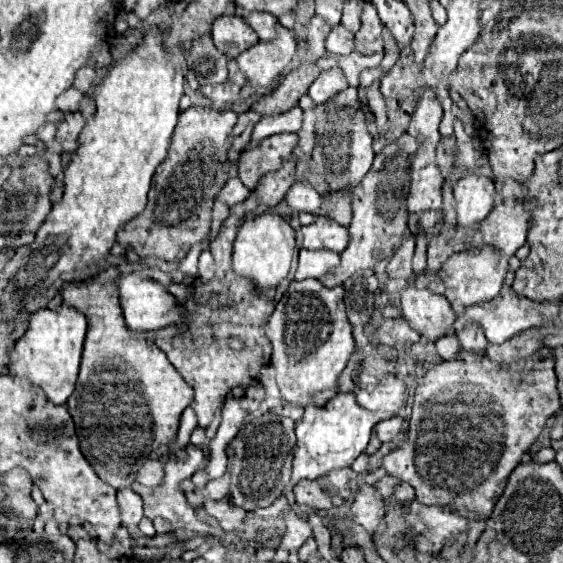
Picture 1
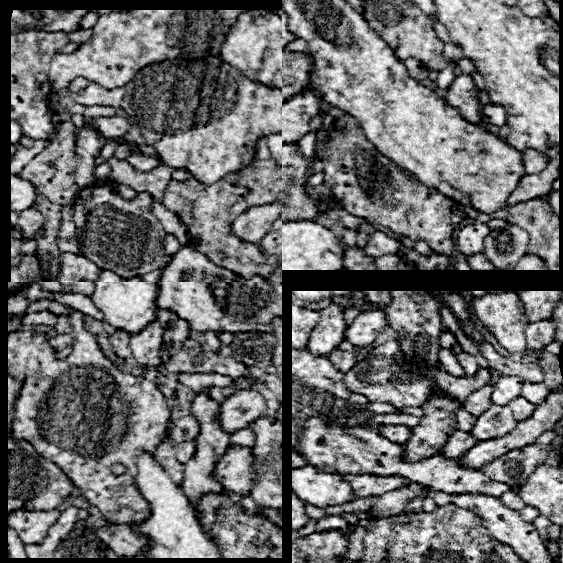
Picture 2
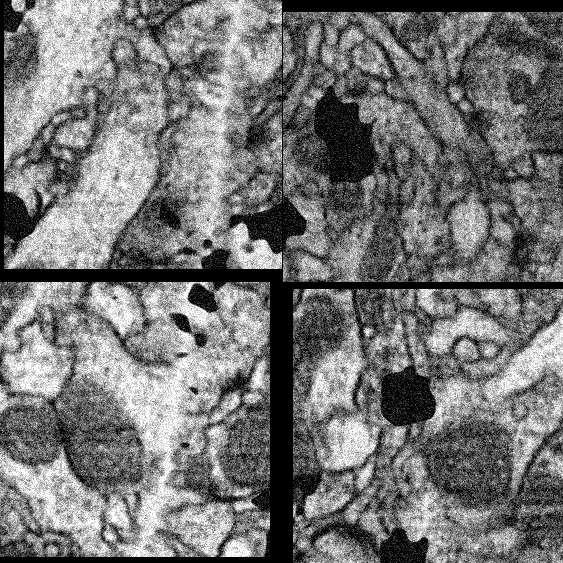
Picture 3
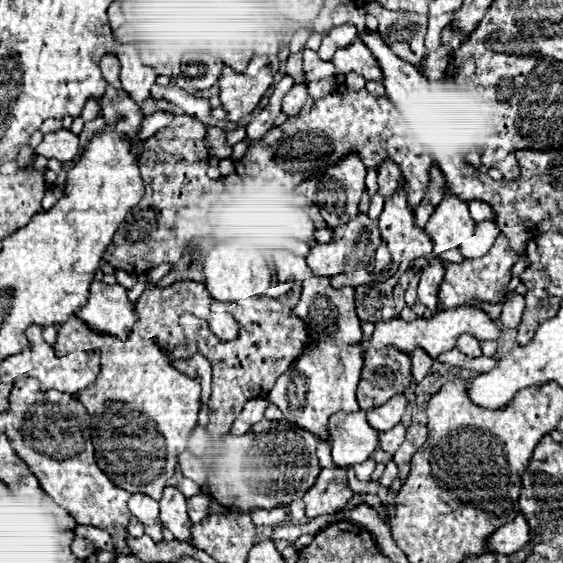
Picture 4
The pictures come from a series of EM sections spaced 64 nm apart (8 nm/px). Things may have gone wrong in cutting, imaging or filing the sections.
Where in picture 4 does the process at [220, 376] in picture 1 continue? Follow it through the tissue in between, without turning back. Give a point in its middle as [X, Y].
[271, 340]

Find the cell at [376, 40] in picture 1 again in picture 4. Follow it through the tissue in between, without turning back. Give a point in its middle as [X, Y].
[355, 59]

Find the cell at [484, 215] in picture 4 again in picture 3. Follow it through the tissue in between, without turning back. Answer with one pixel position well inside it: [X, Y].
[499, 205]

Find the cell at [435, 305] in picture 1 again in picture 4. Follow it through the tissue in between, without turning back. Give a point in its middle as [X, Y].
[429, 284]

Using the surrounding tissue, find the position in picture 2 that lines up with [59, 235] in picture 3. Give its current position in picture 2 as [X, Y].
[365, 60]

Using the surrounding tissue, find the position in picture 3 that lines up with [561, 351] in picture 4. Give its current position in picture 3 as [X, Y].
[561, 354]

